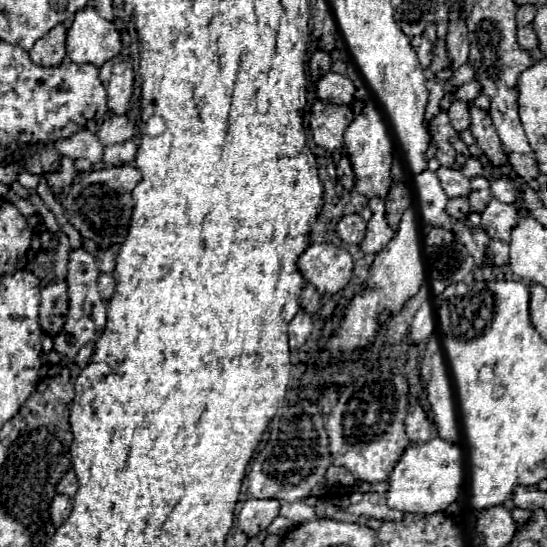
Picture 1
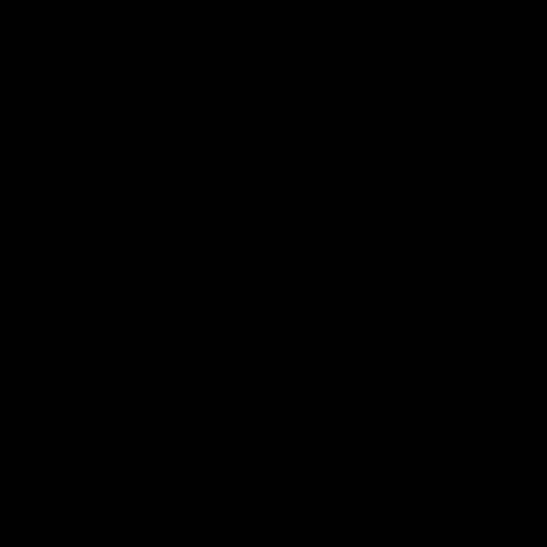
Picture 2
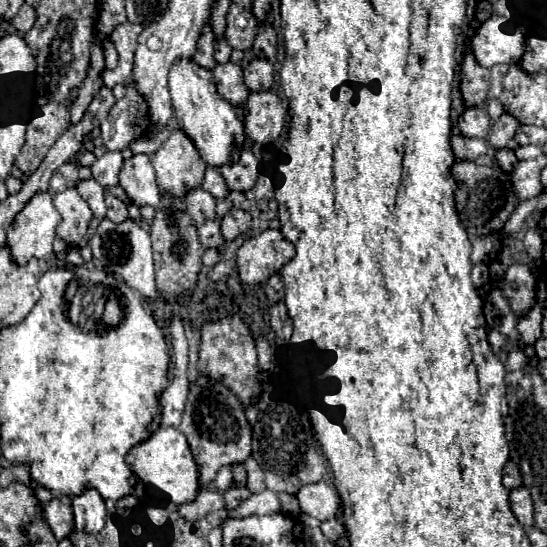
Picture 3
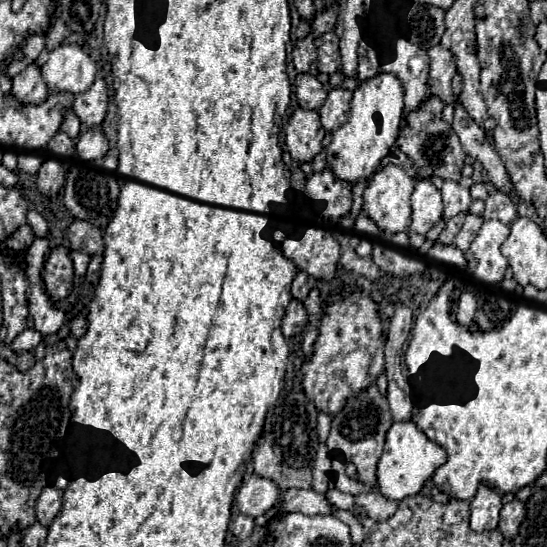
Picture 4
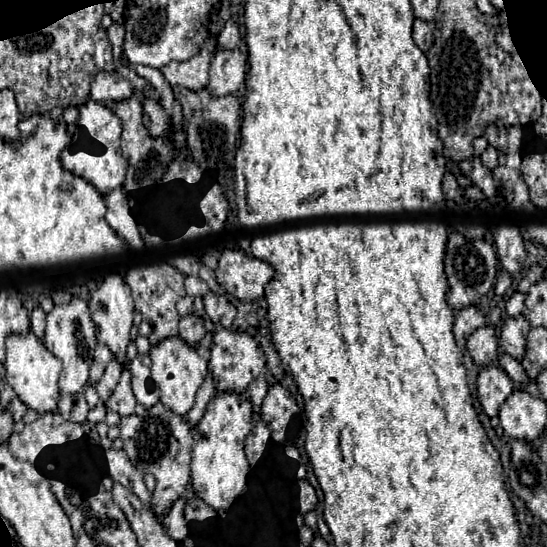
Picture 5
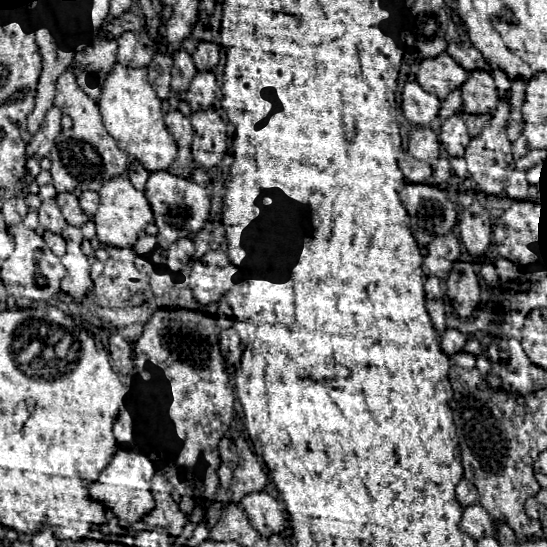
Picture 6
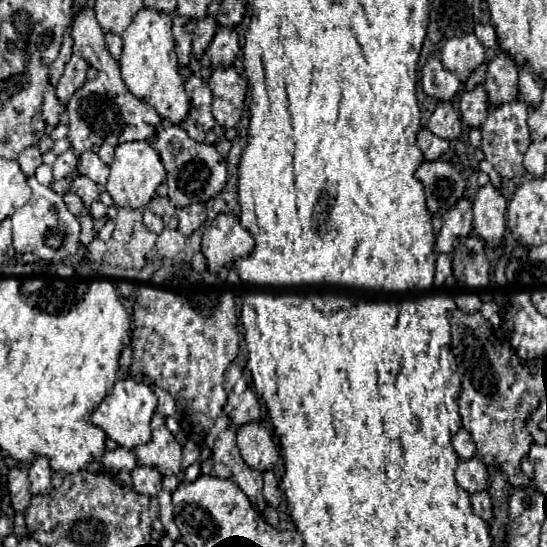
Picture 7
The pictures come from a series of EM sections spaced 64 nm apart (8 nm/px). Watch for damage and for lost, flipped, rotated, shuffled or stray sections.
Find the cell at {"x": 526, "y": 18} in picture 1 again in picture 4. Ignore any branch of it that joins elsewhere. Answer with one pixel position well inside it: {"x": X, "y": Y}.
{"x": 539, "y": 10}

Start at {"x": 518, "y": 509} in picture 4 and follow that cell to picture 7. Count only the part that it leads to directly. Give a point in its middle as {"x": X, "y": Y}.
{"x": 19, "y": 484}

